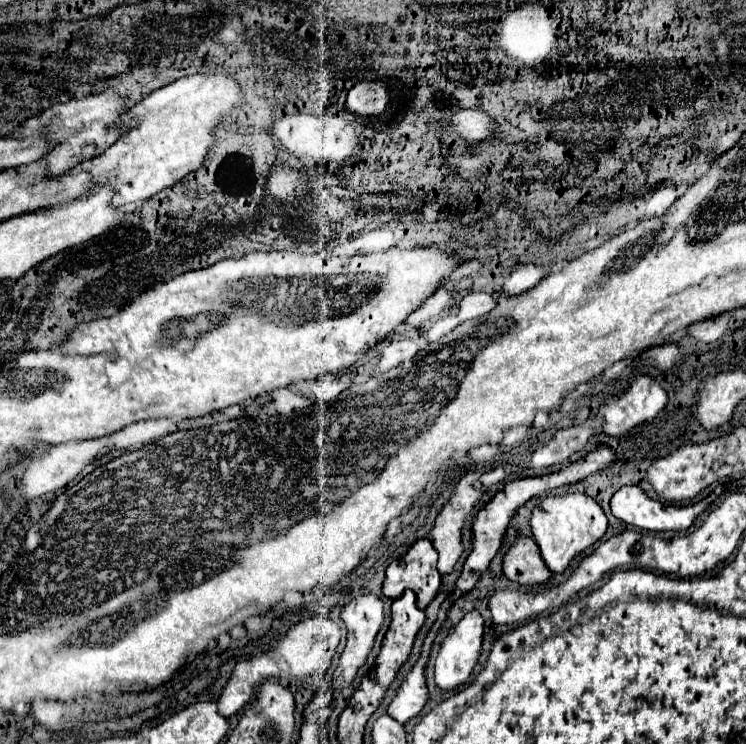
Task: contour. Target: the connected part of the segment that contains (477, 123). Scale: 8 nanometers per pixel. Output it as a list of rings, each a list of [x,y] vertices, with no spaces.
[[[463,110],[451,118],[451,124],[453,130],[457,130],[459,136],[465,138],[469,144],[491,138],[497,132],[495,122],[479,110]]]

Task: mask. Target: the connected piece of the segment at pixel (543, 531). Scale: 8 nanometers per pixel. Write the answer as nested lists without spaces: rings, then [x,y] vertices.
[[[581,492],[565,496],[547,496],[533,510],[529,524],[543,560],[555,574],[565,572],[579,552],[583,552],[587,546],[593,546],[607,532],[607,516],[603,508],[591,496]]]

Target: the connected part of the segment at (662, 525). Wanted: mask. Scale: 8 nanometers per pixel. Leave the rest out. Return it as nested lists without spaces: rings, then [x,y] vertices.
[[[718,485],[714,491],[709,495],[709,498],[697,502],[697,504],[691,504],[691,506],[671,506],[671,504],[663,504],[659,500],[653,500],[649,498],[639,486],[623,486],[619,488],[609,506],[611,506],[611,512],[615,518],[619,518],[621,522],[625,524],[631,524],[631,526],[637,526],[641,530],[651,530],[651,532],[683,532],[687,530],[695,518],[711,504],[716,498],[718,498],[725,490],[723,485]]]

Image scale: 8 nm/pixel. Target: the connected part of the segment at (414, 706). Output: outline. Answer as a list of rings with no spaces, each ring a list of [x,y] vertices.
[[[441,608],[439,610],[439,618],[435,622],[435,626],[429,630],[425,642],[423,642],[423,652],[421,652],[421,658],[417,660],[417,664],[413,666],[413,670],[409,672],[407,680],[401,684],[397,696],[393,698],[393,702],[389,704],[389,716],[395,718],[397,722],[405,724],[407,720],[411,720],[413,716],[417,716],[427,700],[429,700],[429,690],[427,690],[427,680],[425,680],[425,666],[427,666],[427,660],[429,660],[429,654],[431,654],[431,646],[433,646],[433,640],[437,636],[437,630],[439,626],[443,624],[443,620],[447,618],[447,612],[449,608]]]

